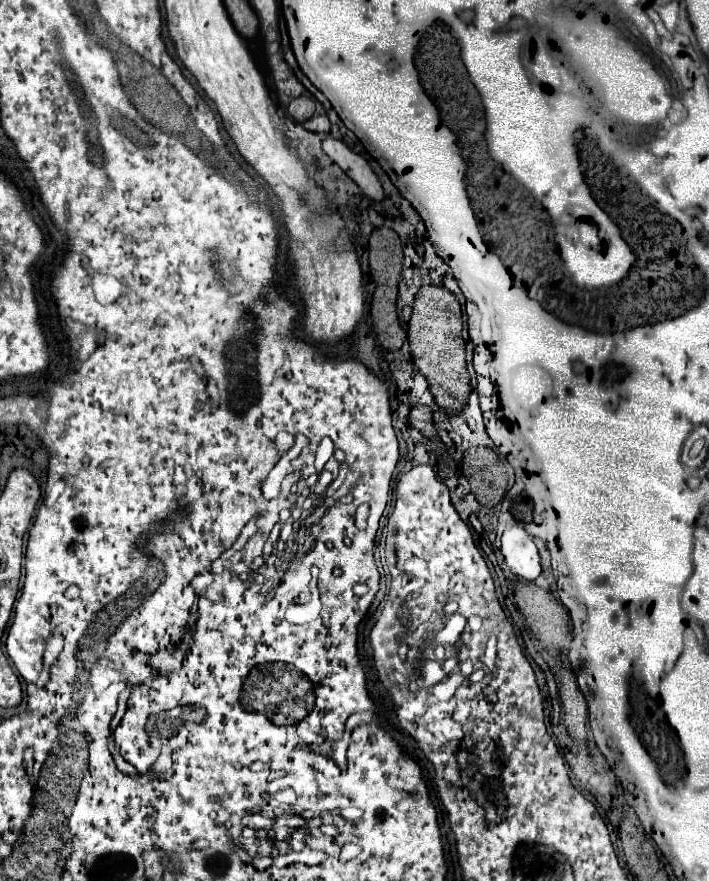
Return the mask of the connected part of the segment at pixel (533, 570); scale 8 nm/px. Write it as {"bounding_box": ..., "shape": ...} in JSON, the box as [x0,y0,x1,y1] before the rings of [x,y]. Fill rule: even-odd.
{"bounding_box":[500,526,542,580],"shape":[[[510,526],[504,530],[500,552],[516,576],[524,580],[536,580],[540,576],[542,566],[538,548],[522,526]]]}

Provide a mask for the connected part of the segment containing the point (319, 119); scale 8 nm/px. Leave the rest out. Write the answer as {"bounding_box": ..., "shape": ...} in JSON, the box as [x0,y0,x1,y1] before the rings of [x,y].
{"bounding_box":[304,114,330,134],"shape":[[[322,114],[322,116],[314,116],[312,120],[304,122],[304,128],[310,130],[310,132],[318,132],[318,134],[328,134],[330,132],[330,122],[328,122],[328,116]]]}

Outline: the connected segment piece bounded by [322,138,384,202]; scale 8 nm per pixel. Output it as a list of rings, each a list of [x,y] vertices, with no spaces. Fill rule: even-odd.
[[[326,138],[322,142],[322,150],[348,174],[350,180],[354,180],[360,188],[360,194],[370,198],[372,202],[382,202],[384,198],[384,192],[382,192],[382,186],[376,178],[376,174],[372,172],[370,164],[354,154],[344,142],[340,140],[334,140],[334,138]]]

